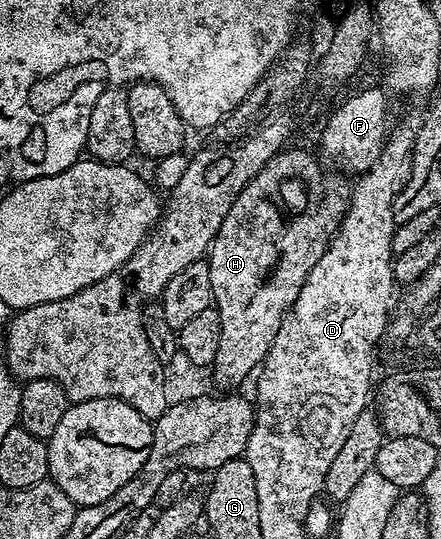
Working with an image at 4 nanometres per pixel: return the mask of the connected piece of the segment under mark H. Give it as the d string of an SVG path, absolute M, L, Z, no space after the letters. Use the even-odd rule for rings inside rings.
M284 149L277 152L264 165L261 173L257 173L257 177L253 177L245 185L245 189L241 189L241 193L233 201L229 213L225 213L225 221L221 221L221 229L212 241L210 252L205 259L209 265L209 282L213 284L213 306L219 310L221 317L221 345L217 345L217 357L213 364L213 372L215 371L216 381L221 386L227 387L223 389L238 388L235 387L238 383L245 382L247 378L250 380L262 367L263 358L269 353L269 345L273 345L273 337L277 337L277 329L281 329L281 321L287 315L287 310L293 305L293 301L297 301L297 293L301 293L301 285L305 285L305 277L309 277L313 265L317 265L317 261L321 261L321 253L325 253L325 249L331 244L331 239L337 233L339 223L345 217L347 206L351 204L352 184L350 182L347 184L343 180L346 178L338 170L326 171L309 152L291 150Z

